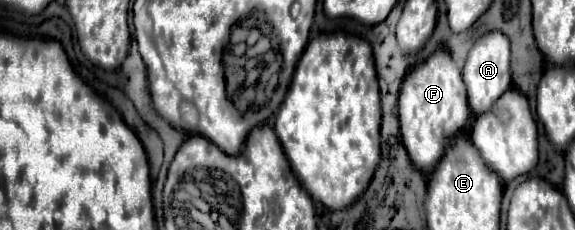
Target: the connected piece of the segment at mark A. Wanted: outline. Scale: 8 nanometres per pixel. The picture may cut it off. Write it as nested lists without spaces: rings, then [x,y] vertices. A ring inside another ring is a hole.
[[[492,31],[492,33],[482,35],[468,53],[466,65],[462,69],[462,79],[466,83],[468,105],[474,111],[474,115],[482,115],[482,113],[488,113],[490,109],[494,109],[498,97],[502,97],[502,93],[506,93],[506,89],[512,87],[510,41],[508,41],[508,37],[502,35],[500,31]]]

